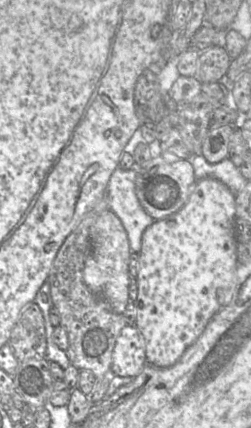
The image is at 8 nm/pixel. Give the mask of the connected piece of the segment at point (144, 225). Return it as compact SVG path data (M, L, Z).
M117 167L107 186L108 207L121 220L129 240L131 252L139 253L144 231L154 222L136 195L137 171Z

